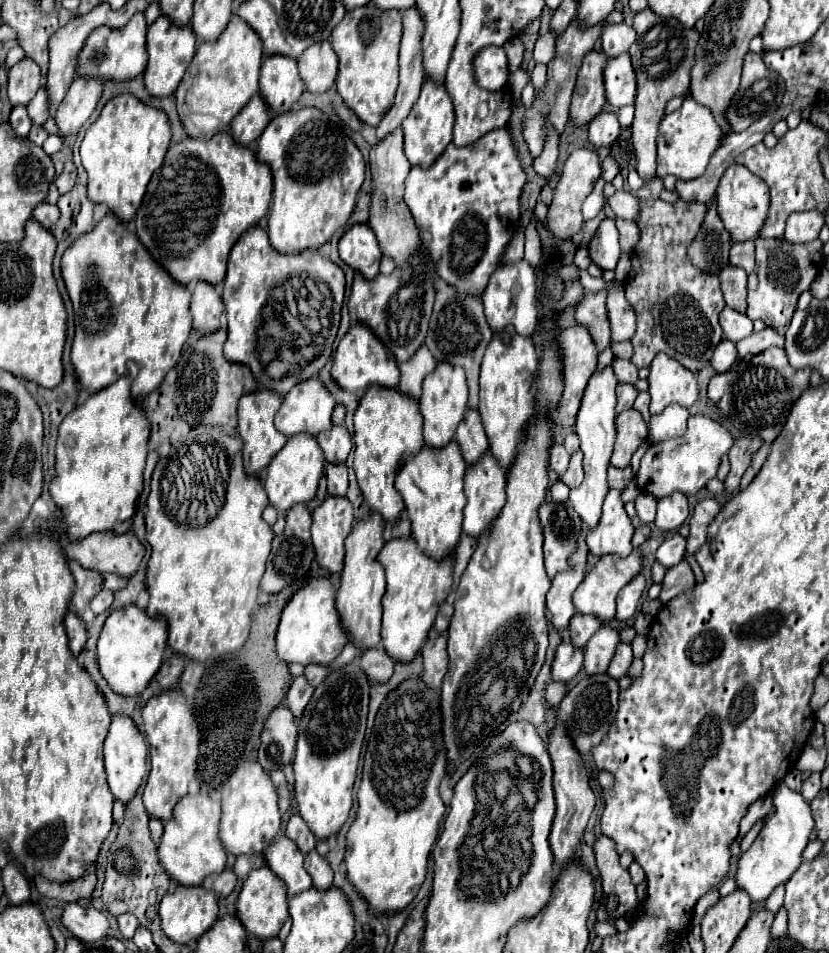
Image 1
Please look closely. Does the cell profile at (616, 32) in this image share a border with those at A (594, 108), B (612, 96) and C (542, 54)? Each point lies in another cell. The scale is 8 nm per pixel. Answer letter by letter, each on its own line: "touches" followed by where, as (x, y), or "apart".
A: touches (603, 52)
B: touches (618, 54)
C: apart

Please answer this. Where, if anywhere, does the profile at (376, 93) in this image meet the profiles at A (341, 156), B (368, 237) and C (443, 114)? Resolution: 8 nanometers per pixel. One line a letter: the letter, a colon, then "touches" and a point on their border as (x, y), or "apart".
A: apart
B: apart
C: apart

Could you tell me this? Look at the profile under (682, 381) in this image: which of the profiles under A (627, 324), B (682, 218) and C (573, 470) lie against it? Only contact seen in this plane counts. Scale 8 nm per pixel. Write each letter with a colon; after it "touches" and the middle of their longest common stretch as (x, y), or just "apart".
A: apart
B: touches (674, 360)
C: apart

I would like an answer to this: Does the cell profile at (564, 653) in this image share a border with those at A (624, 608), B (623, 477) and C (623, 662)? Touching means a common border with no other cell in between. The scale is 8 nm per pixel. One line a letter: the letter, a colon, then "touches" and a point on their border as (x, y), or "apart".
A: apart
B: apart
C: apart

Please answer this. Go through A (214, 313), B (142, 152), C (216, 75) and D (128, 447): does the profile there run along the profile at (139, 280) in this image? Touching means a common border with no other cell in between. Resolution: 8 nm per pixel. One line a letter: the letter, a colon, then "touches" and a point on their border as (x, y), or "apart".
A: touches (189, 309)
B: touches (118, 219)
C: apart
D: touches (114, 383)

